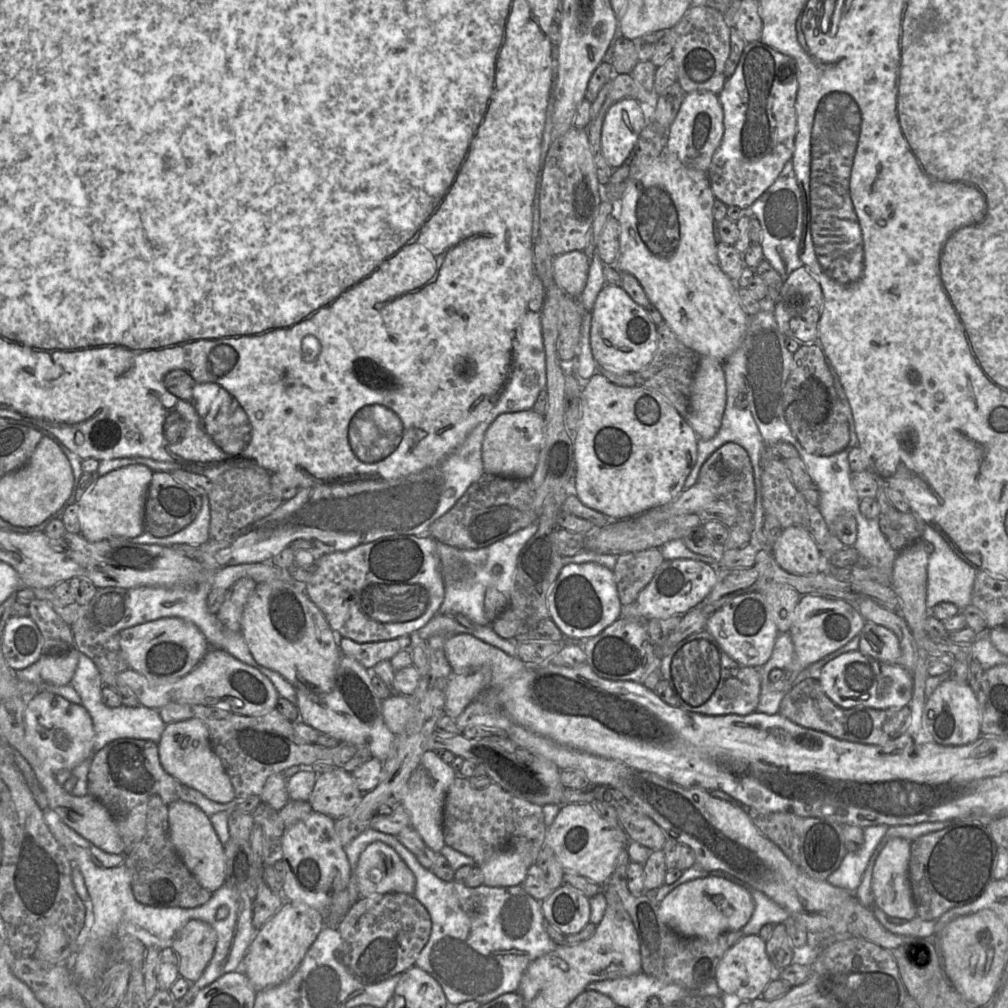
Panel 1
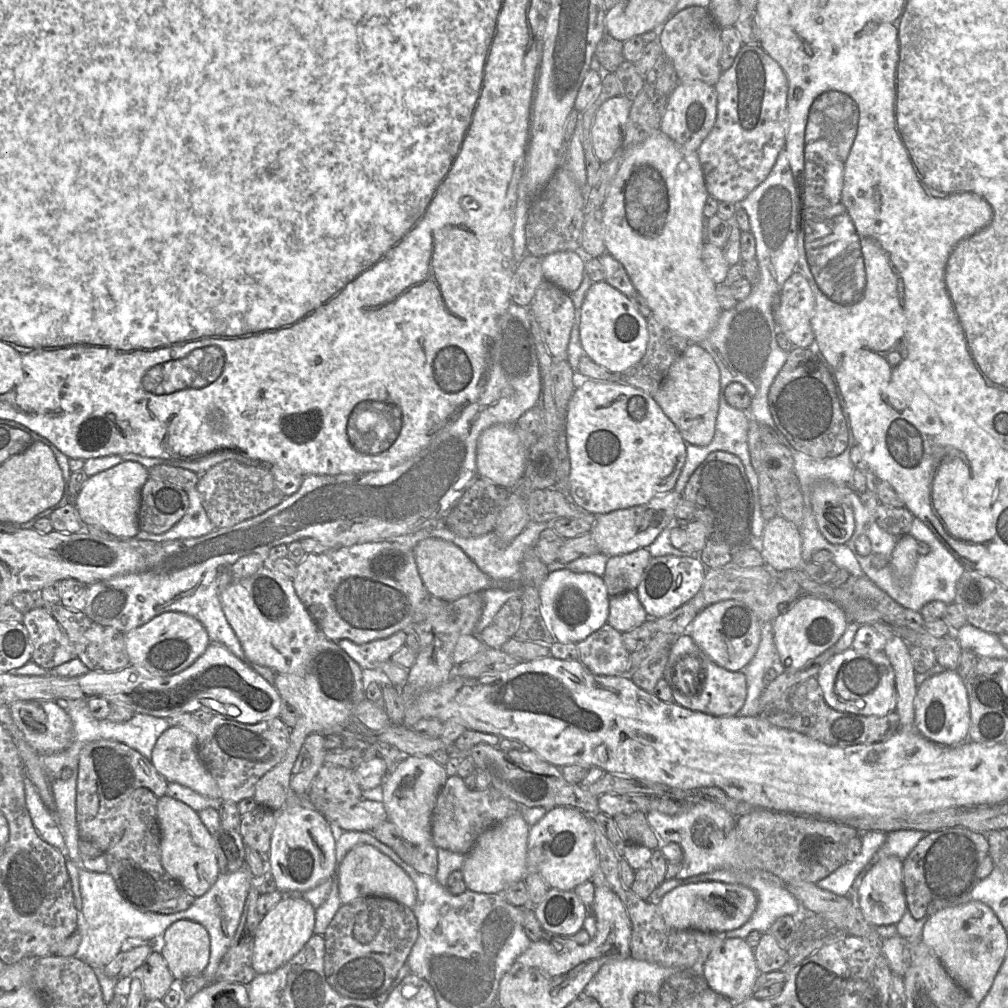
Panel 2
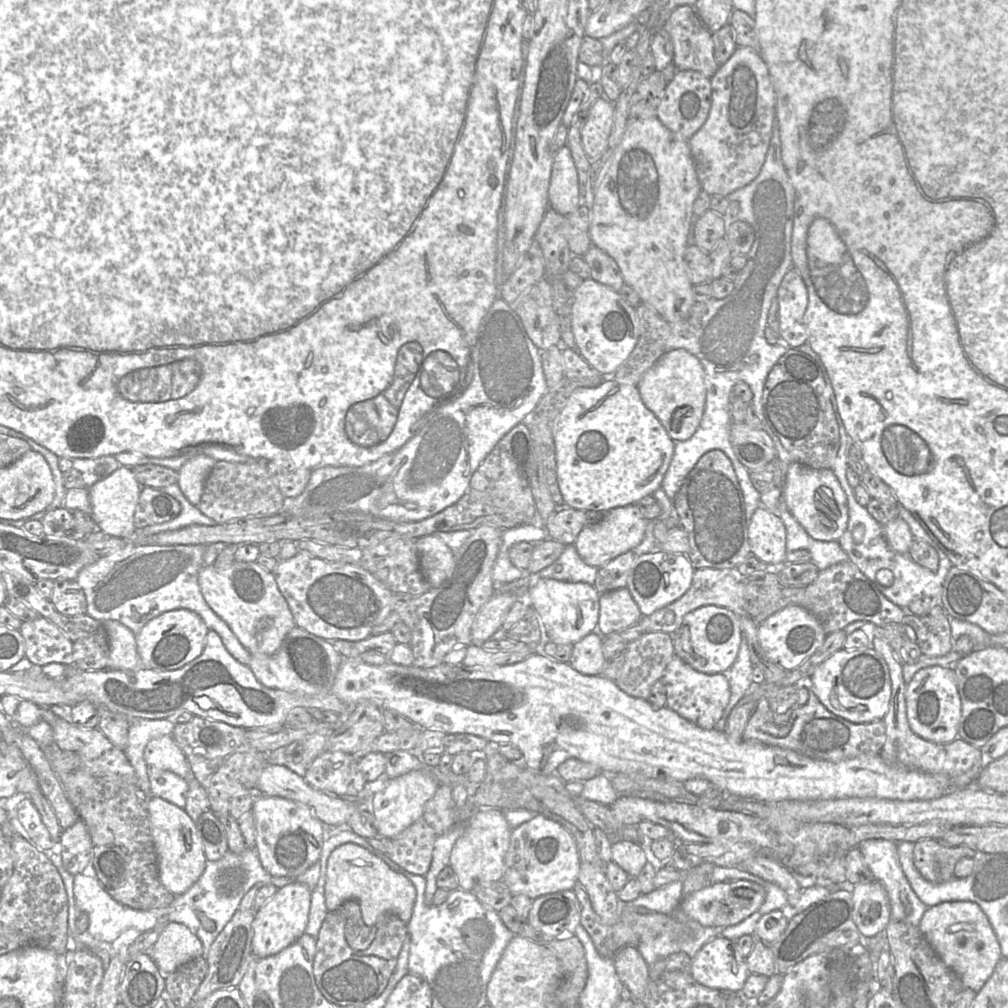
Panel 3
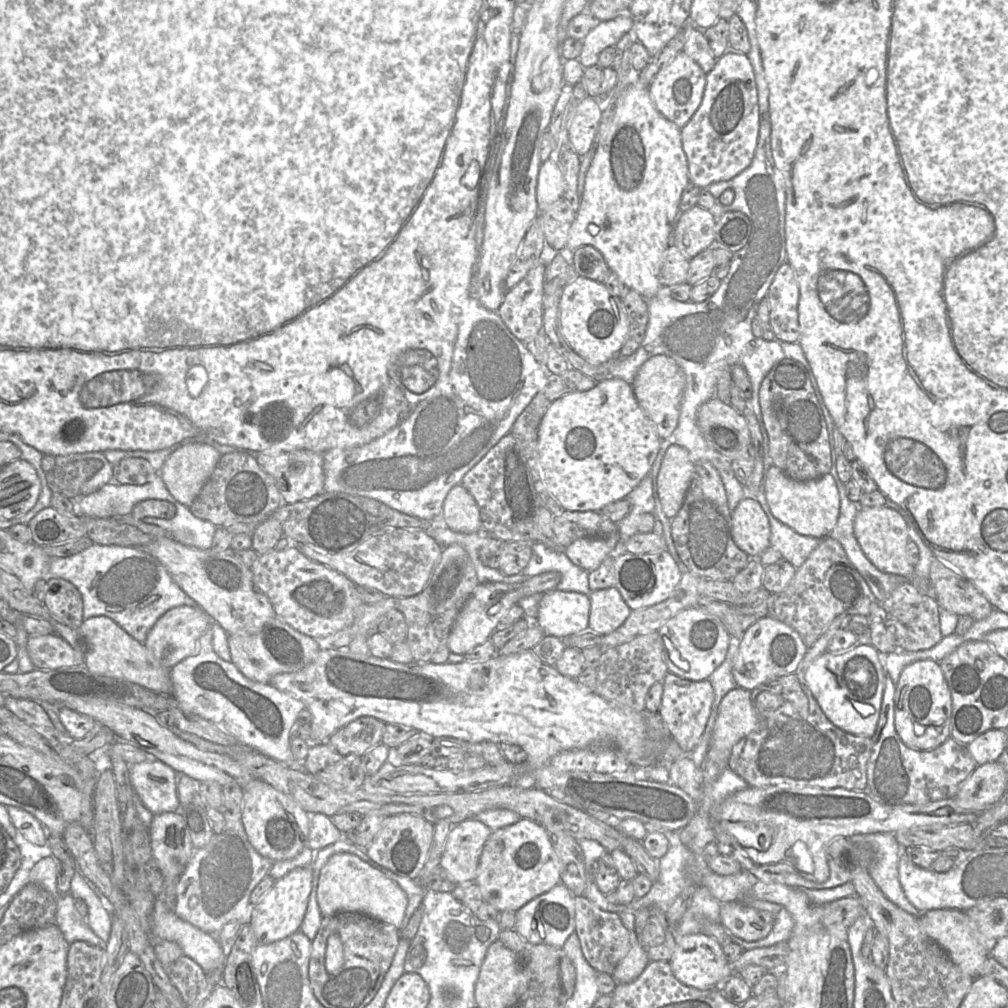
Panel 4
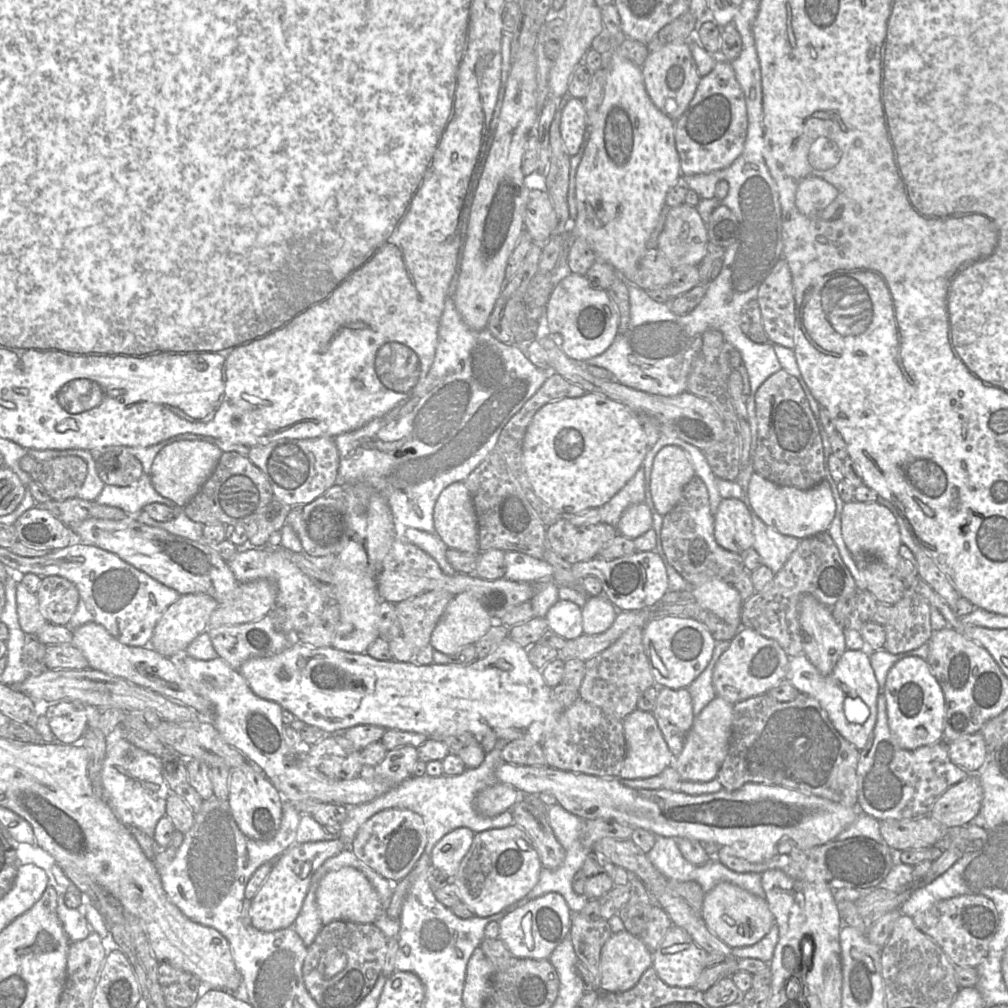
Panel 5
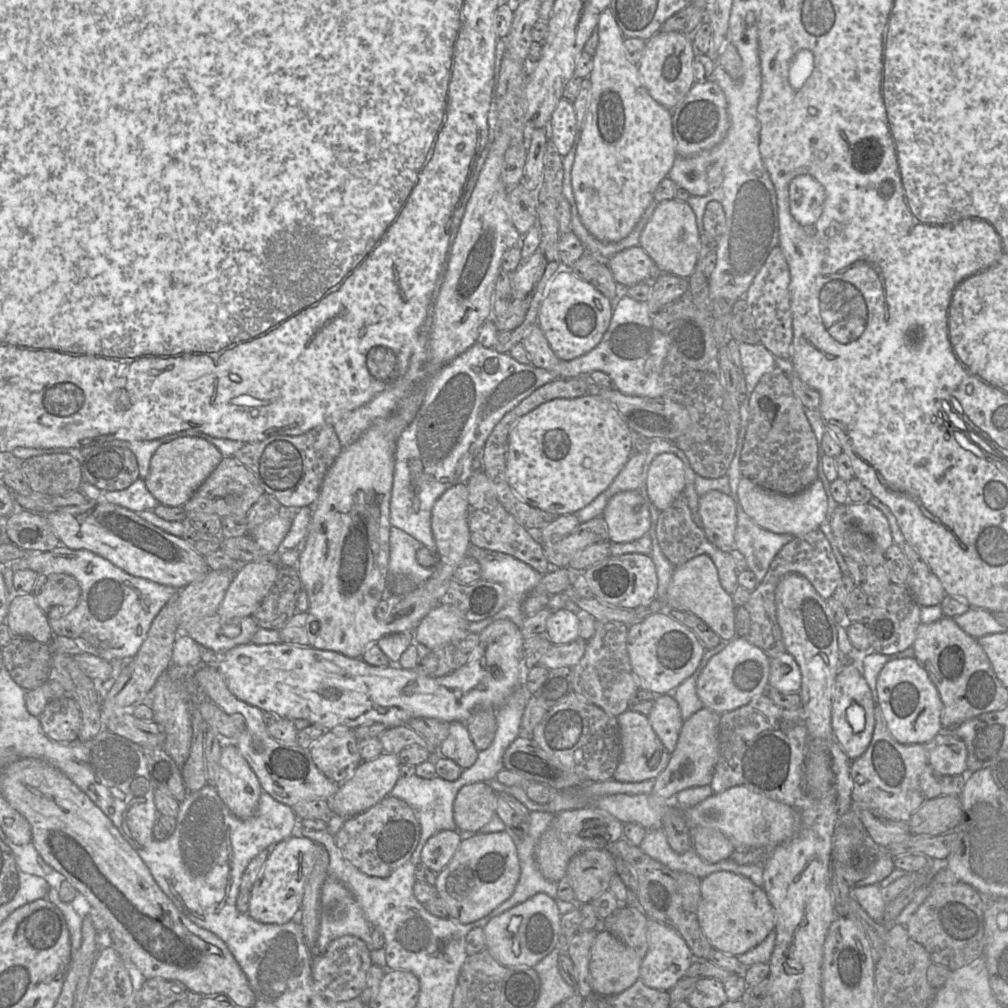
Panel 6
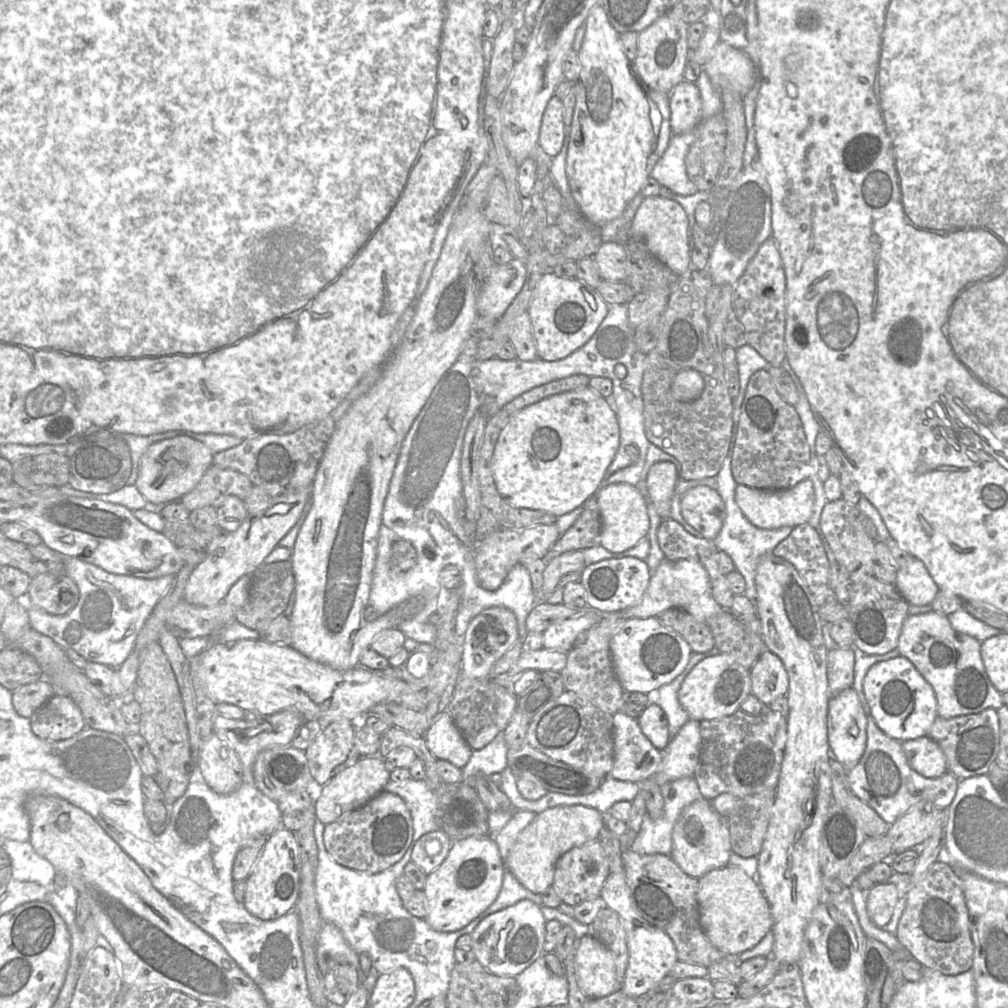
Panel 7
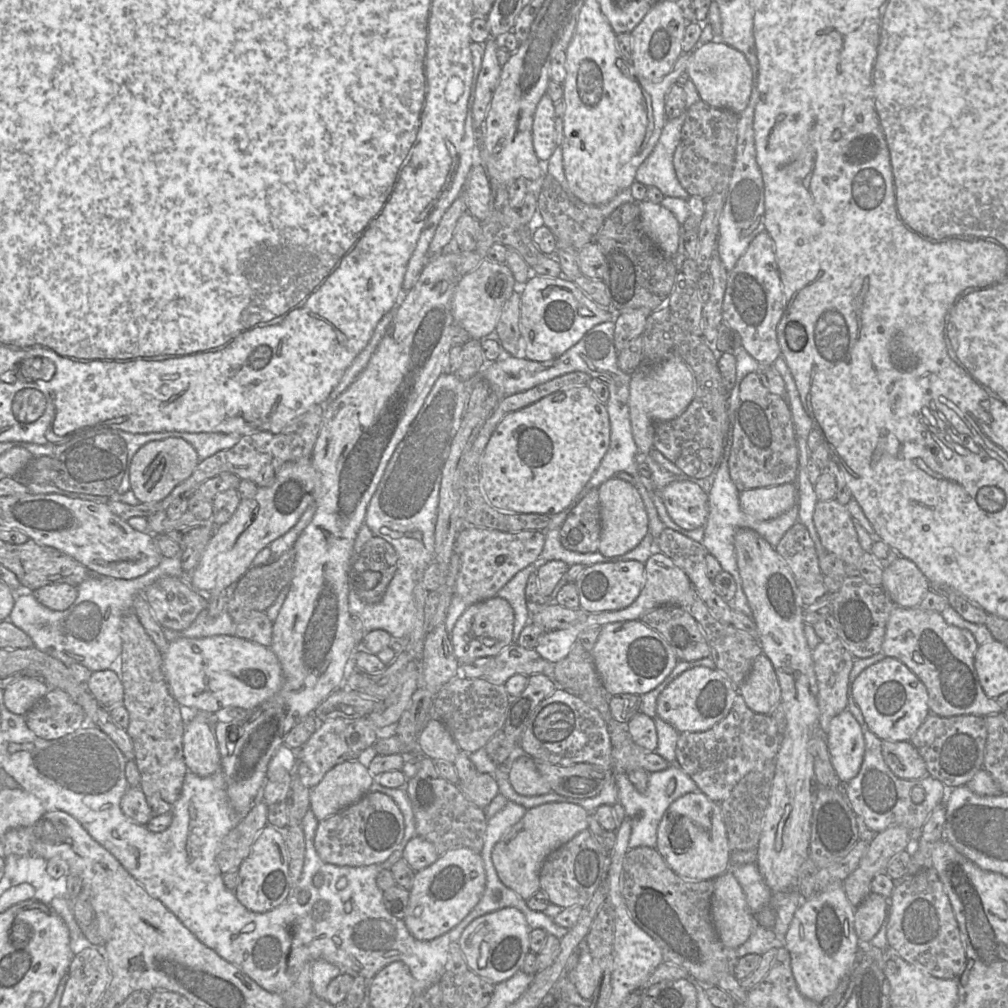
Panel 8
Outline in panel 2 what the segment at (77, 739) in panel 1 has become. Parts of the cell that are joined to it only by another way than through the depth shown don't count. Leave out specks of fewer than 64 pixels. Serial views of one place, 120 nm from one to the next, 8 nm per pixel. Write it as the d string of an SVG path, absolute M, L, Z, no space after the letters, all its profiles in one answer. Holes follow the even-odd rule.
M53 700L15 701L9 705L11 717L27 743L40 755L64 750L72 739L72 721L64 708Z

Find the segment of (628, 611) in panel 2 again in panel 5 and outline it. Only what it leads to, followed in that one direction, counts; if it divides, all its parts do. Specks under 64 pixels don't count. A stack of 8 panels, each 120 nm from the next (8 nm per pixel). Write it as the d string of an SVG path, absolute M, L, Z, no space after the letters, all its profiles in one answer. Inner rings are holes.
M603 594L588 596L582 609L583 634L595 635L608 630L616 620L618 609Z

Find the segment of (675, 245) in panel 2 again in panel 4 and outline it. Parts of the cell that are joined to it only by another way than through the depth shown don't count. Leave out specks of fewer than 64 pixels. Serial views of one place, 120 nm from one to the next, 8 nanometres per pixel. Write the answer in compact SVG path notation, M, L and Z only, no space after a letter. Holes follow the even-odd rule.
M638 82L624 89L603 113L593 146L595 154L587 171L584 191L576 218L568 232L565 249L575 251L590 245L604 257L611 272L645 300L662 288L660 270L664 252L672 242L672 233L680 214L680 198L689 183L688 162L682 148L680 128L656 109L648 87Z

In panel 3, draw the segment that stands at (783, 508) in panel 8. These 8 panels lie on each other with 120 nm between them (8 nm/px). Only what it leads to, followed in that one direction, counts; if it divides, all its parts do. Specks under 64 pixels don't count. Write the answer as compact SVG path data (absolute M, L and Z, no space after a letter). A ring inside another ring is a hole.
M791 463L782 487L783 502L789 512L813 539L837 541L848 523L847 497L831 469L815 469Z

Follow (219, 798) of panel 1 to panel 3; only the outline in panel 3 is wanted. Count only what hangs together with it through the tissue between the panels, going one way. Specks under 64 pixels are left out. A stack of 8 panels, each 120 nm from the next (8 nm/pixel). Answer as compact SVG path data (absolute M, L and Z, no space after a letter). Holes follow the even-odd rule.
M170 735L151 739L144 749L144 760L150 768L173 772L185 780L192 777L183 751Z

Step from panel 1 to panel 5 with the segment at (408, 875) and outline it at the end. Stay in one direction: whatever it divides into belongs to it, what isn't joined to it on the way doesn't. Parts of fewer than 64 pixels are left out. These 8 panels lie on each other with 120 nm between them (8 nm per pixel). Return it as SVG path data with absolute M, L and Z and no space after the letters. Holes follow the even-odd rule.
M342 867L325 874L316 889L316 903L323 926L335 920L373 923L382 912L377 892L366 876L353 867Z

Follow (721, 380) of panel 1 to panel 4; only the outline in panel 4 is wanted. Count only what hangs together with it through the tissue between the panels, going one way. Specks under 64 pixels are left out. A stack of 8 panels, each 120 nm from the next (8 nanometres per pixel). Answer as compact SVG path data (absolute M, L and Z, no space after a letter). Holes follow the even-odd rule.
M663 354L652 356L644 362L631 384L638 404L654 424L661 439L669 437L678 425L685 384L682 369L674 359Z

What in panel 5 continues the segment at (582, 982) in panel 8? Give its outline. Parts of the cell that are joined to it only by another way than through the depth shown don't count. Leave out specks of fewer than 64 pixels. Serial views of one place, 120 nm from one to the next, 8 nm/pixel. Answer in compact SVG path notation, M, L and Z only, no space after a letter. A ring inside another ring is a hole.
M626 931L612 933L601 950L599 992L630 990L651 967L652 959L638 937Z

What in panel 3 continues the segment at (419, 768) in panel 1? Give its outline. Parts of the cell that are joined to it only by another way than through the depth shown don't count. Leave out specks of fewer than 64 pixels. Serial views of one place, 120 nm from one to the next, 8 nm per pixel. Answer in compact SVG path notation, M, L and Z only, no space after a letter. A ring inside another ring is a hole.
M414 770L401 776L385 779L383 787L371 801L371 813L378 835L393 838L422 817L425 804L434 795L438 782L426 770Z

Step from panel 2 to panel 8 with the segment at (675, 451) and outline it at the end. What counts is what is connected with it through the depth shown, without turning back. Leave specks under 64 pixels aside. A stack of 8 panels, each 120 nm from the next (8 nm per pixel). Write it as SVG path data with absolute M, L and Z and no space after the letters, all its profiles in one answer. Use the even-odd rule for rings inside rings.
M571 385L562 388L523 409L507 414L490 437L480 459L480 484L488 503L502 511L554 516L566 509L581 492L599 467L610 445L610 421L606 404L597 400L588 385Z

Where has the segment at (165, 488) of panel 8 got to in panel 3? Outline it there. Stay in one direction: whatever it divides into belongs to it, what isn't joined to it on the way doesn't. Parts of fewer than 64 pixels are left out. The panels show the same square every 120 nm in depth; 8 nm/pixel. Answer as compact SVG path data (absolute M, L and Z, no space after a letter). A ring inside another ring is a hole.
M196 453L178 471L178 486L188 501L197 506L203 495L206 479L217 461Z

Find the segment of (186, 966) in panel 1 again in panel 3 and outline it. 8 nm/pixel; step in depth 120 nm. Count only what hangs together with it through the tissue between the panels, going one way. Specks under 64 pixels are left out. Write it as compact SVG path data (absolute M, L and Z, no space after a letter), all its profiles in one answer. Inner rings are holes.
M181 923L165 925L150 950L150 956L162 975L168 975L181 964L202 955L202 943Z

